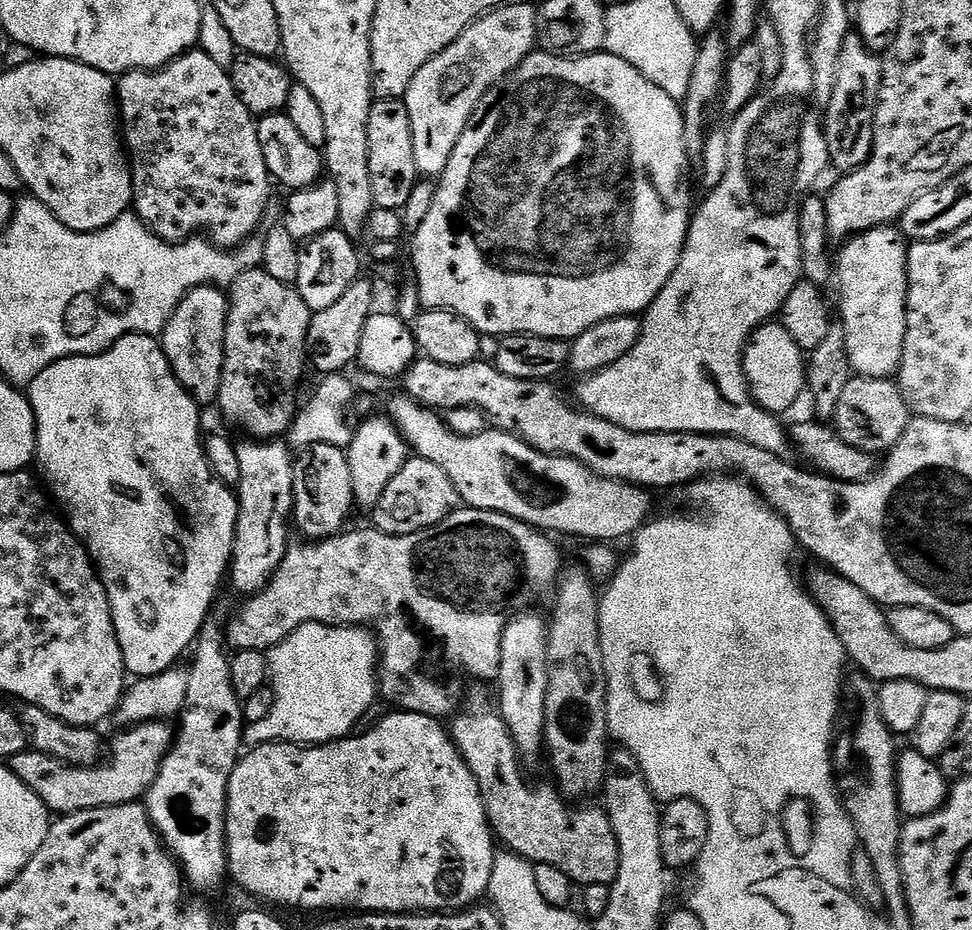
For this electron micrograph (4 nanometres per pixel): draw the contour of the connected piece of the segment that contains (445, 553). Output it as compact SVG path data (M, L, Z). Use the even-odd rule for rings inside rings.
M464 506L461 507L459 510L452 512L442 522L438 522L438 526L430 526L426 530L418 530L414 534L406 534L405 536L391 536L390 534L386 534L385 532L379 532L377 528L365 526L365 528L356 528L353 530L353 532L351 532L351 530L345 530L341 532L340 535L331 536L330 538L326 538L325 540L317 540L315 542L300 542L304 544L293 543L291 547L289 547L288 553L282 558L282 562L278 566L278 570L275 574L273 574L271 580L268 581L267 586L263 588L261 592L256 593L255 596L247 597L247 599L243 601L244 605L242 605L241 608L238 609L237 612L229 618L228 624L226 620L227 647L232 650L258 650L259 652L267 653L268 649L273 648L274 646L278 646L290 634L294 634L294 630L298 630L298 626L302 626L303 624L329 624L330 626L334 626L335 628L346 628L349 626L373 626L372 624L376 624L376 628L374 627L374 635L378 641L378 692L379 695L382 697L382 700L385 700L385 702L388 704L392 704L388 706L391 706L393 709L399 710L401 712L426 714L427 716L435 716L437 718L445 718L444 716L448 715L448 717L451 717L453 713L457 711L456 700L454 697L452 697L451 690L448 689L446 685L439 684L439 682L436 681L430 673L424 671L426 671L427 668L435 662L436 656L441 656L441 658L444 659L445 662L448 664L461 664L461 666L464 667L465 674L468 676L473 676L473 678L476 680L488 680L488 682L495 681L498 670L500 669L500 647L502 646L502 634L504 633L509 620L511 620L513 616L517 615L517 613L519 613L525 606L531 605L528 603L530 603L531 600L535 598L535 596L542 595L543 592L547 590L547 588L549 591L550 586L555 585L562 571L562 563L560 564L560 552L558 549L556 549L555 542L552 540L547 540L547 538L552 539L545 535L543 531L533 528L530 524L524 524L521 520L515 520L512 516L507 516L506 514L502 514L501 512L478 510L477 508Z

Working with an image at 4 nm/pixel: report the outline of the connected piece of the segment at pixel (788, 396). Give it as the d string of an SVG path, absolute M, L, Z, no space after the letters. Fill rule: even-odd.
M769 322L761 328L755 328L744 348L744 377L748 380L748 391L760 408L773 414L785 414L796 404L796 399L806 392L806 353L786 334L786 330L778 322Z

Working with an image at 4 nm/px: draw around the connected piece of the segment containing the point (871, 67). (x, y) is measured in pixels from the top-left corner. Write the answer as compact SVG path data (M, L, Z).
M849 34L846 38L846 42L842 42L842 54L838 54L838 74L836 75L836 81L834 82L834 94L830 98L830 102L826 105L826 111L823 113L822 123L824 125L824 137L826 138L826 146L828 147L828 163L834 169L837 168L837 173L843 174L845 172L852 172L856 168L862 167L866 161L870 158L872 153L872 143L874 142L874 118L876 117L876 103L880 97L880 83L882 82L882 70L884 65L881 57L877 53L871 52L864 44L864 39L858 34Z

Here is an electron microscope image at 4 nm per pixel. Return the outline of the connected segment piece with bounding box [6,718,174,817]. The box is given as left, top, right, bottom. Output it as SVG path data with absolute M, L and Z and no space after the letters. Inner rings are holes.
M148 718L145 721L145 724L137 722L125 727L113 738L112 761L109 764L68 764L65 760L35 750L12 756L6 763L19 780L26 782L26 786L30 786L30 790L42 798L49 813L57 817L69 816L82 810L131 804L147 797L174 739L173 725L163 724L165 721L160 718Z

